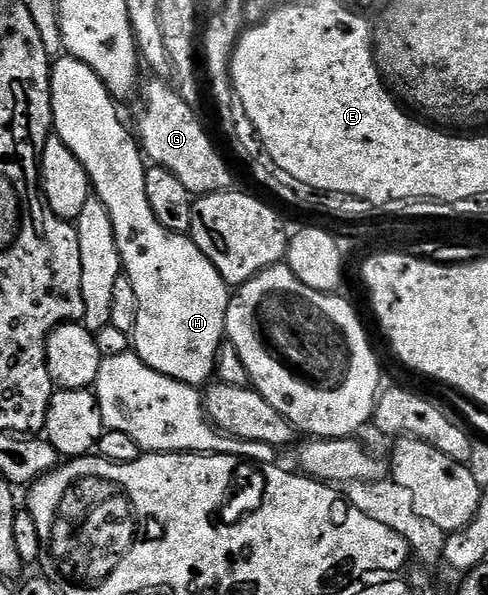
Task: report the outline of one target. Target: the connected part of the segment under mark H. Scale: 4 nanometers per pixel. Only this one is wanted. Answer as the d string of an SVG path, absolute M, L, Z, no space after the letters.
M68 55L58 56L51 68L50 93L55 135L69 148L71 155L83 163L83 171L87 171L92 192L103 203L103 207L107 207L107 215L111 215L111 227L115 227L115 243L119 243L124 276L131 279L131 287L135 287L135 296L139 299L139 315L131 334L132 352L143 359L147 367L169 378L188 385L204 386L214 376L221 342L226 340L225 316L231 296L230 286L225 284L207 255L199 251L192 236L167 231L163 223L155 219L155 211L151 211L151 203L147 203L146 158L136 136L130 130L129 133L125 130L117 114L118 102L107 91L103 79L99 79L99 75L95 75L87 63Z

